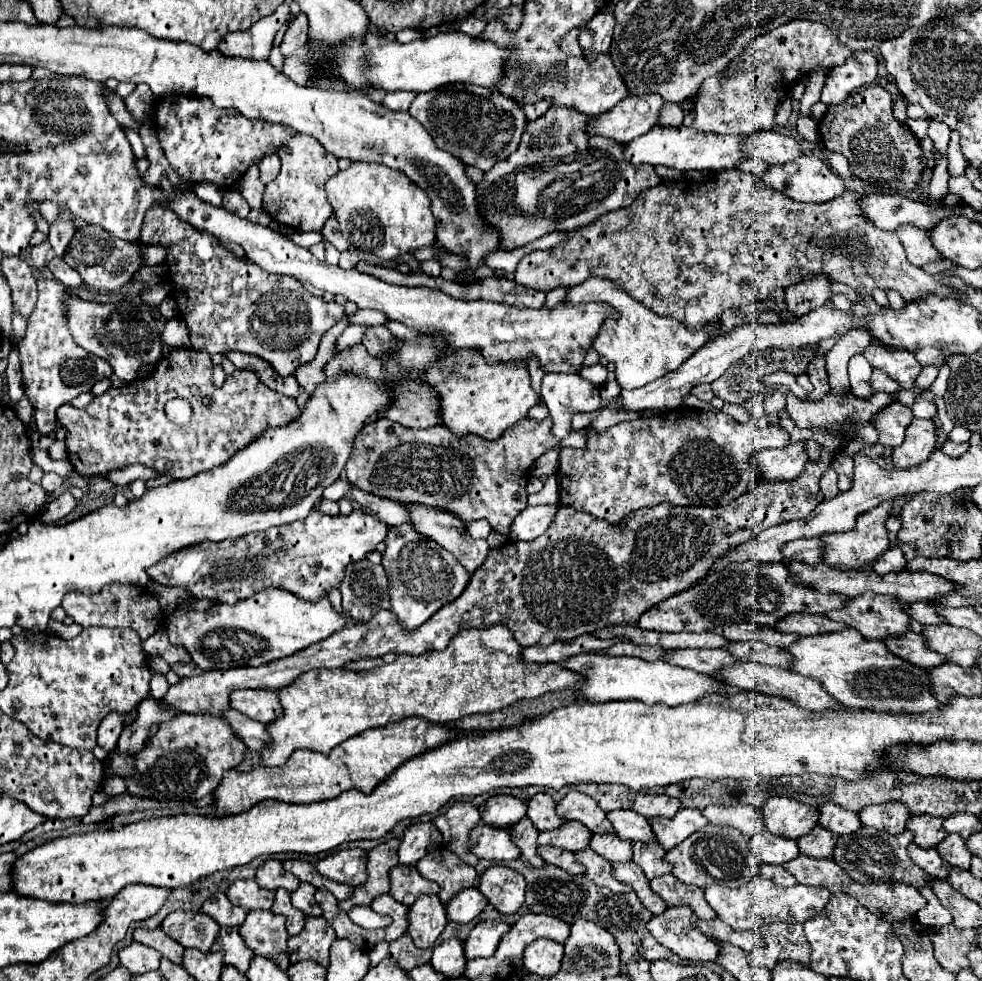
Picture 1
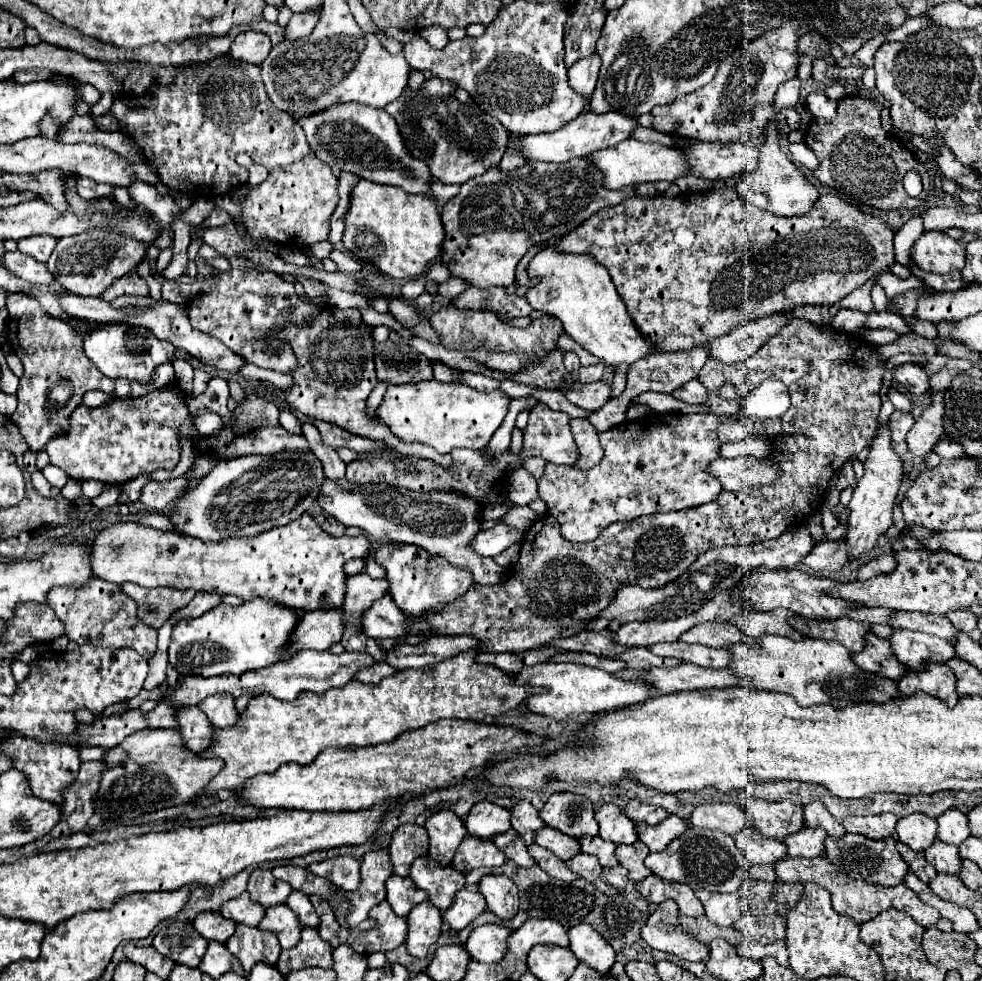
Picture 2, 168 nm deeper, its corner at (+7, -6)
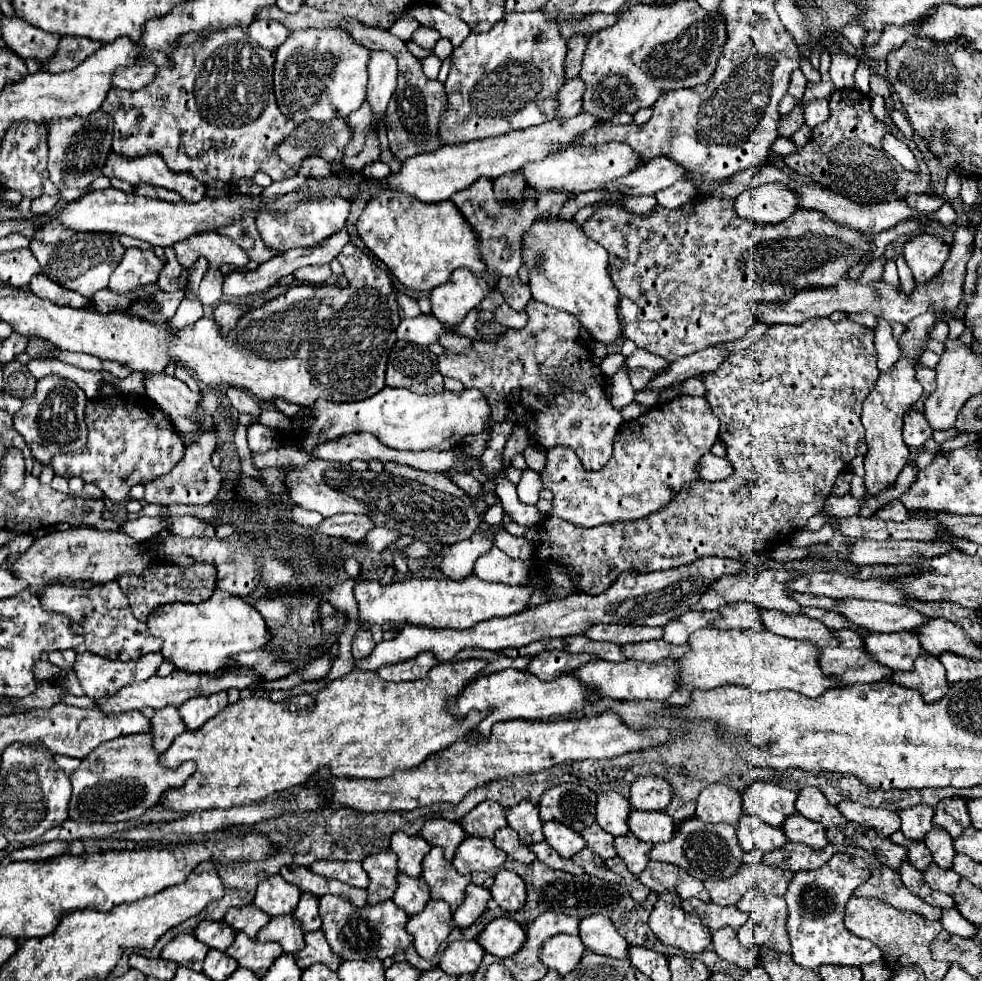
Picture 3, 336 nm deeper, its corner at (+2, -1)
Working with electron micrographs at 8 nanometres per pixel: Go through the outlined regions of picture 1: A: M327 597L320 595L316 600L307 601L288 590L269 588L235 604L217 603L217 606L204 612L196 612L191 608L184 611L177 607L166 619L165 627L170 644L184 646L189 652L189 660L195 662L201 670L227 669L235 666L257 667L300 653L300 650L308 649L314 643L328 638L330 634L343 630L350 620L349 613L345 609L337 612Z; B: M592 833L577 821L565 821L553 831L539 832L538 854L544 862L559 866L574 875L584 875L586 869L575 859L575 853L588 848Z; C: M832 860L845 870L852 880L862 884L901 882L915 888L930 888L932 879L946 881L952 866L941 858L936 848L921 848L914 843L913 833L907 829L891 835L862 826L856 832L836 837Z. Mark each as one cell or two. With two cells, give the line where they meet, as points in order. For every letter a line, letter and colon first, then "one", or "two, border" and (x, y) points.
A: one
B: two, border (538, 845), (555, 845), (574, 853)
C: two, border (913, 843), (907, 847), (908, 855), (932, 878)

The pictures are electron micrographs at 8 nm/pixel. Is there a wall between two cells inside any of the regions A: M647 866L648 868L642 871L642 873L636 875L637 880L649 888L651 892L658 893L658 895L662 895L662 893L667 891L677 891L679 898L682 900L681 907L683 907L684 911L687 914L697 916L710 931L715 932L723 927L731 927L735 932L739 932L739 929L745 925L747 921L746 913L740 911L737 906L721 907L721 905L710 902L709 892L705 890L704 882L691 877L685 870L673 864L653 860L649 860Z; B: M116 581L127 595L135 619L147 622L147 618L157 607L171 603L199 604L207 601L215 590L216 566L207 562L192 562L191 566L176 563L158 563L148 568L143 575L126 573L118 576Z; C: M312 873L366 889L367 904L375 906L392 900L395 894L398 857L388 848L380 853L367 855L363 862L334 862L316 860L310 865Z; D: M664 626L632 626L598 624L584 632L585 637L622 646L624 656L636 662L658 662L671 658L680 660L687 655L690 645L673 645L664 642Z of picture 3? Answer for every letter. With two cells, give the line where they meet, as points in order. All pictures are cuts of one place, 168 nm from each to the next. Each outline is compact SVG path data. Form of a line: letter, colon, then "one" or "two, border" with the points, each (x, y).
A: two, border (682, 900), (686, 898), (699, 898), (709, 902)
B: one
C: two, border (362, 862), (362, 868), (368, 876), (366, 888)
D: two, border (661, 638), (628, 642), (622, 646)

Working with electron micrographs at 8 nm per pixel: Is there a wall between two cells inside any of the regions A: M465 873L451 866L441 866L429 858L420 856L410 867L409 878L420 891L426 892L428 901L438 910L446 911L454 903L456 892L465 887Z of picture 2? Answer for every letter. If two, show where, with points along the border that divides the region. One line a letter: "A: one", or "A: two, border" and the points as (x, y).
A: one

